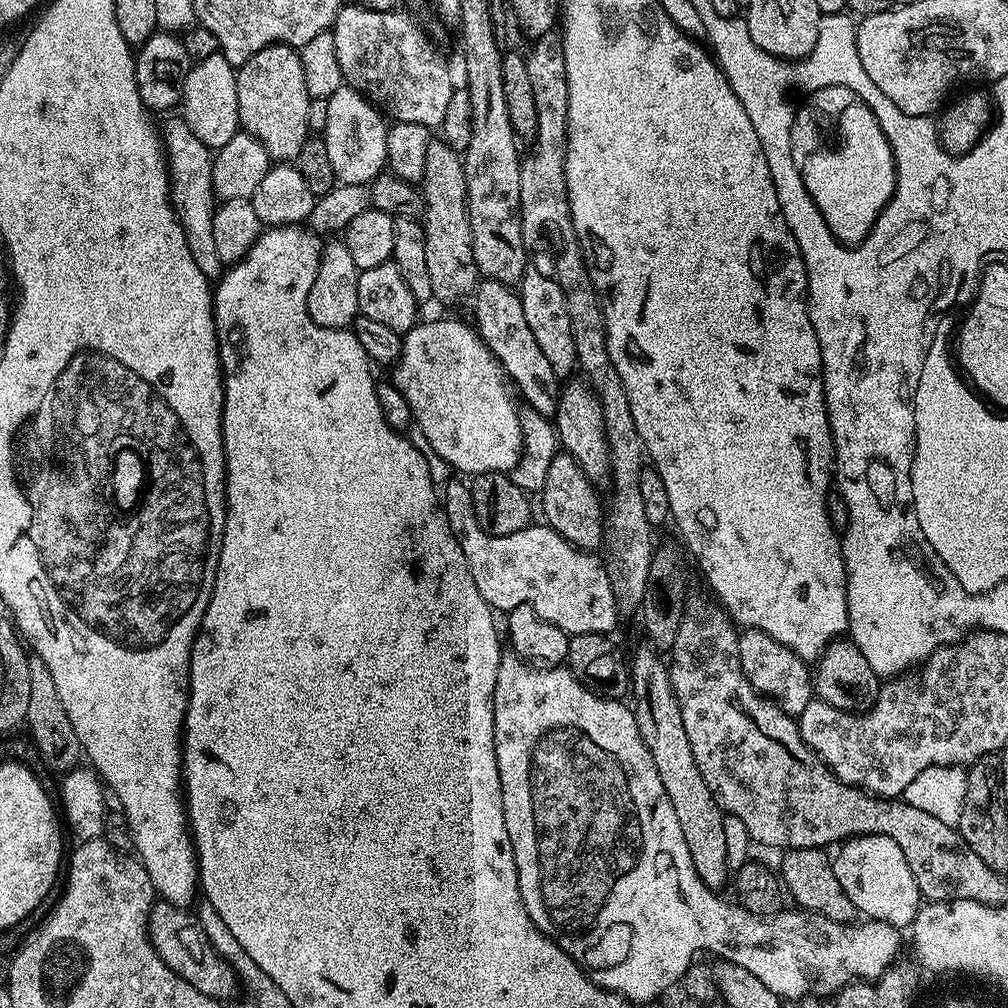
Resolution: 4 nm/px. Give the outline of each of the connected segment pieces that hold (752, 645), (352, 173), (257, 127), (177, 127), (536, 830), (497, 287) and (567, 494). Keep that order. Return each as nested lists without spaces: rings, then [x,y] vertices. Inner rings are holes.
[[[749,628],[739,633],[738,654],[742,662],[742,672],[760,695],[768,697],[787,715],[799,717],[802,710],[814,698],[814,676],[809,665],[798,655],[794,654],[782,642],[770,638],[770,634]]]
[[[342,86],[333,96],[327,97],[327,101],[326,130],[322,139],[326,142],[326,154],[330,154],[330,166],[334,166],[336,179],[341,184],[367,186],[379,172],[385,171],[389,125],[384,124],[381,109],[355,88]]]
[[[271,44],[258,54],[254,54],[245,64],[239,65],[236,74],[236,89],[238,90],[238,118],[243,131],[250,133],[267,150],[269,157],[276,162],[295,161],[298,150],[302,150],[302,142],[307,140],[308,101],[306,90],[306,74],[302,74],[302,62],[297,49],[288,44]]]
[[[183,118],[170,121],[165,128],[163,125],[162,139],[168,162],[172,208],[176,212],[176,221],[186,234],[190,258],[194,258],[198,270],[202,270],[206,279],[210,282],[219,281],[226,268],[220,263],[214,243],[214,214],[218,200],[212,190],[213,153],[205,144],[198,142],[198,138],[194,138],[194,130],[190,130]]]
[[[516,654],[509,655],[501,655],[492,705],[494,706],[494,746],[502,786],[502,810],[506,830],[510,834],[510,846],[514,850],[520,897],[536,929],[549,940],[555,940],[556,945],[571,960],[576,961],[581,968],[590,973],[596,985],[608,992],[616,992],[637,1005],[644,1004],[647,1000],[656,1000],[667,988],[672,988],[675,984],[677,987],[683,981],[686,970],[699,957],[696,955],[703,948],[717,952],[715,955],[719,959],[734,962],[734,966],[742,966],[742,970],[750,970],[750,974],[754,974],[758,982],[766,985],[766,990],[770,990],[784,1002],[788,1000],[795,1002],[801,996],[831,997],[847,984],[856,981],[875,982],[885,970],[892,967],[897,959],[896,951],[900,948],[901,929],[897,925],[883,924],[878,919],[865,919],[864,925],[856,928],[857,926],[852,924],[839,924],[827,920],[822,914],[807,910],[795,910],[796,912],[781,910],[774,916],[763,917],[750,914],[736,902],[732,902],[727,908],[716,897],[719,895],[713,889],[706,887],[694,870],[694,862],[690,858],[686,838],[682,838],[682,826],[678,826],[674,806],[670,806],[670,798],[666,798],[666,790],[662,786],[662,778],[658,778],[654,758],[650,758],[646,750],[646,742],[642,742],[642,734],[638,734],[638,722],[631,707],[627,703],[619,704],[619,699],[616,698],[605,698],[600,694],[595,696],[591,692],[593,689],[580,677],[575,676],[572,669],[567,666],[533,666]]]
[[[481,279],[474,293],[476,300],[476,320],[474,327],[480,333],[484,345],[491,350],[496,361],[504,369],[504,375],[518,389],[519,395],[525,396],[527,407],[533,412],[549,418],[555,417],[556,407],[560,401],[562,387],[561,377],[554,374],[550,362],[542,355],[538,341],[526,322],[526,314],[522,314],[522,302],[519,295],[509,285],[497,280]]]
[[[557,454],[554,462],[550,462],[550,471],[538,499],[544,507],[543,519],[547,527],[554,529],[562,538],[566,538],[576,548],[596,550],[606,540],[606,512],[600,509],[600,498],[596,494],[597,487],[590,477],[578,466],[578,462],[567,454]]]

